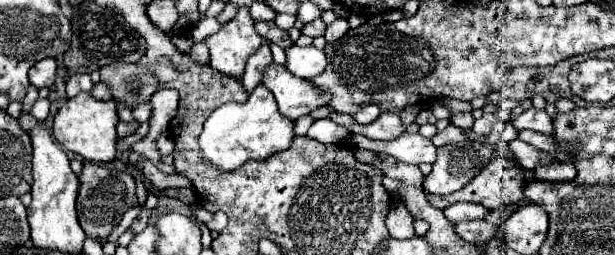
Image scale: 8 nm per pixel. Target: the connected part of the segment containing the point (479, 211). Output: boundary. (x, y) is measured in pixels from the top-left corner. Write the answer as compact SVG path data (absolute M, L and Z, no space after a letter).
M455 203L447 209L443 209L445 217L453 223L467 221L467 219L483 219L487 215L487 209L479 203Z

